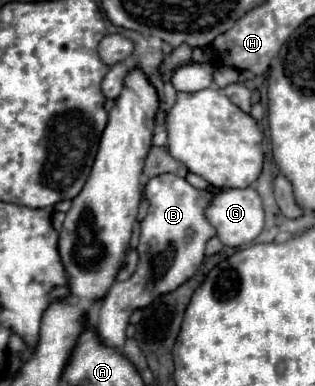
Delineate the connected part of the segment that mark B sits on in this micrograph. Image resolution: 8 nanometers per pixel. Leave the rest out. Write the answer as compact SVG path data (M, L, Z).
M166 173L148 181L144 189L144 197L148 201L148 215L140 223L140 243L138 251L138 267L134 275L126 281L116 281L102 299L102 309L98 315L96 331L100 339L116 349L124 347L126 327L132 311L150 305L164 293L178 289L186 283L204 261L204 247L210 237L216 235L214 227L208 223L204 211L212 201L210 191L194 189L186 179Z

